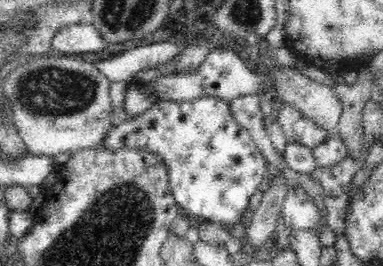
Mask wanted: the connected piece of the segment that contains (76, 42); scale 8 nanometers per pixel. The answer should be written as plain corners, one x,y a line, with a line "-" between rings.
84,22
61,28
52,38
51,48
75,55
78,52
98,52
104,50
105,40
100,33

